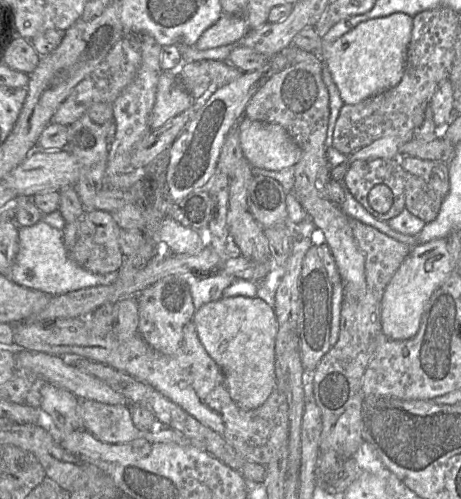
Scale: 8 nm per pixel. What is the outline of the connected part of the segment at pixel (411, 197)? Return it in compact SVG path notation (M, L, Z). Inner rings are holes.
M408 171L404 172L403 177L405 208L425 223L433 221L439 213L443 197L437 194L422 177Z

